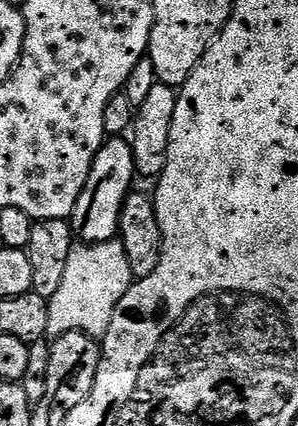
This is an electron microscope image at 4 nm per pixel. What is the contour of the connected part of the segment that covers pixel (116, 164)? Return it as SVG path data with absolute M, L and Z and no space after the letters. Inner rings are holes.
M124 137L105 138L94 157L90 177L86 177L86 189L82 189L82 197L78 197L70 220L73 236L81 244L110 243L119 236L122 205L129 191L133 190L132 179L136 178L131 142Z

